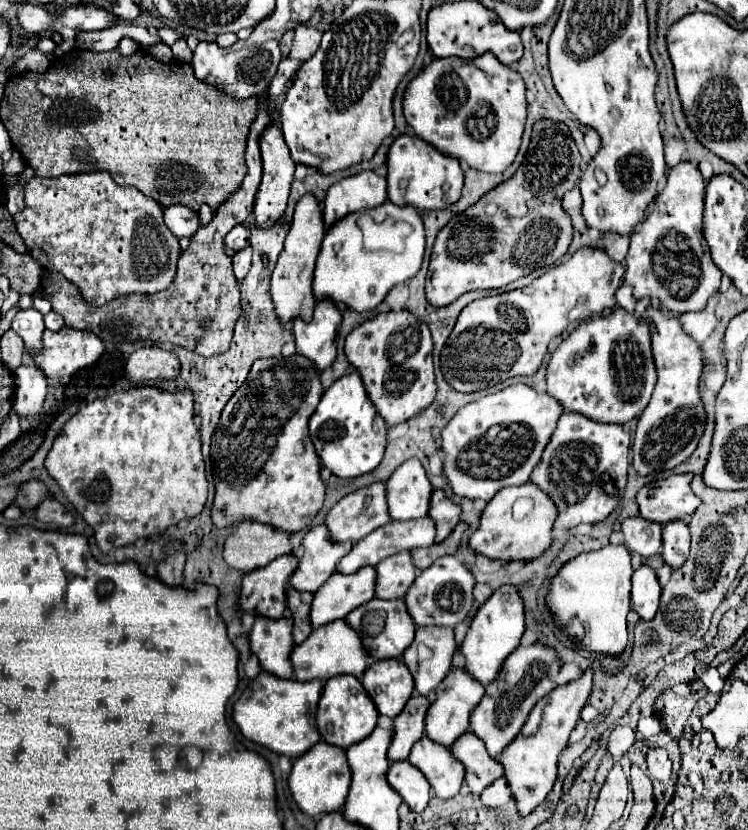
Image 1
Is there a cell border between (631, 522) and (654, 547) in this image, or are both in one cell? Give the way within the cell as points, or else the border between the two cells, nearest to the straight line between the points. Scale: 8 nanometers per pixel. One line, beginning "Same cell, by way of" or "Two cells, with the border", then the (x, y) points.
Same cell, by way of (647, 549)

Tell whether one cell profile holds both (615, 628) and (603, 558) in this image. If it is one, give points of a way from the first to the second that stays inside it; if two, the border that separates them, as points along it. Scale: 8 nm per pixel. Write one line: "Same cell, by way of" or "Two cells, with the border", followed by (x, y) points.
Same cell, by way of (605, 593)

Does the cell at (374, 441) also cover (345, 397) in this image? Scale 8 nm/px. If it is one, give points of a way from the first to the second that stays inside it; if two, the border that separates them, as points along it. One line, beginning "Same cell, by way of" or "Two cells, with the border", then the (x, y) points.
Same cell, by way of (362, 416)

